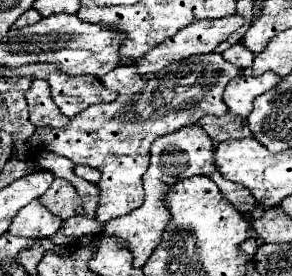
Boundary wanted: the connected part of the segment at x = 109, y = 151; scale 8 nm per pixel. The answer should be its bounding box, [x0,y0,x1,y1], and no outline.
[30,52,244,222]

